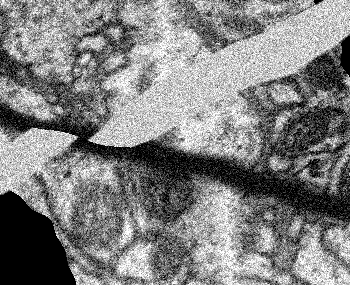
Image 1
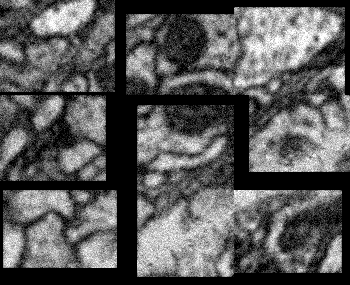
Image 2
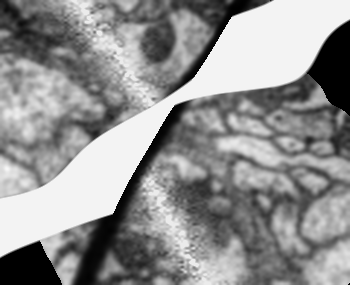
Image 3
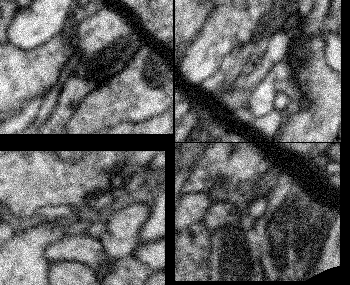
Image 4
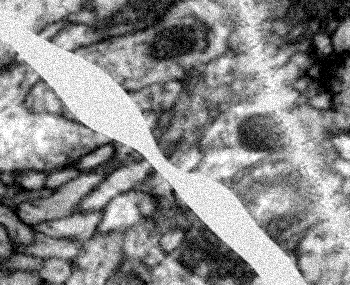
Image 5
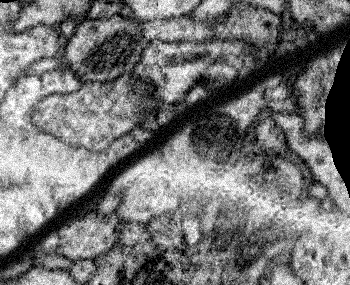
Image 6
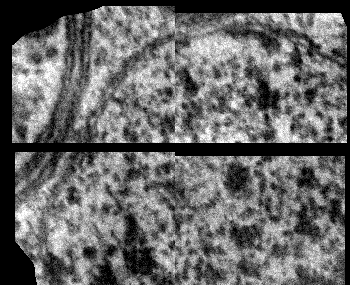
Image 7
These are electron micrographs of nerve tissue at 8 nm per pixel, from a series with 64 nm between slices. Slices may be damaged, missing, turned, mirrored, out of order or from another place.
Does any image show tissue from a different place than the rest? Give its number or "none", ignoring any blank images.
7

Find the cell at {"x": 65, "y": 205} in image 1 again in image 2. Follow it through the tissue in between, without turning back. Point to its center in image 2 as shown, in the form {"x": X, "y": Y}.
{"x": 201, "y": 36}

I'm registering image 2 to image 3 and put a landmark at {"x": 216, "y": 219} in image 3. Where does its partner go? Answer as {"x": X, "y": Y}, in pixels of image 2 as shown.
{"x": 85, "y": 158}

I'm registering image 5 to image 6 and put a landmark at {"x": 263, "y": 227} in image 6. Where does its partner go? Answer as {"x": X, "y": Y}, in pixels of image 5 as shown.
{"x": 268, "y": 219}

